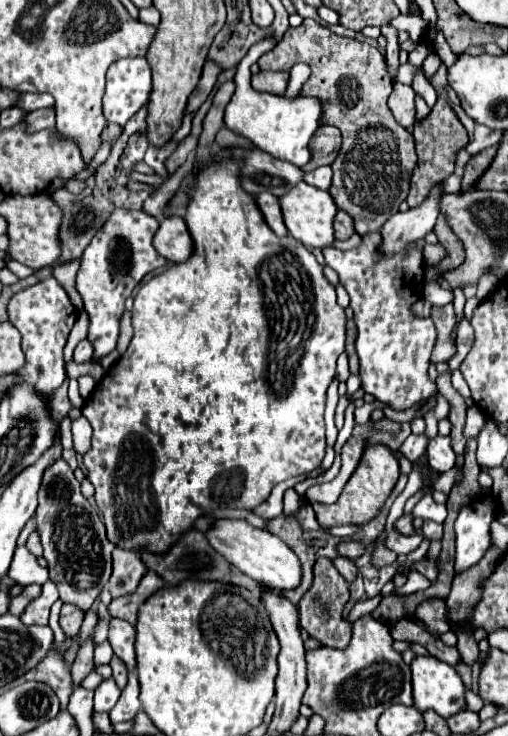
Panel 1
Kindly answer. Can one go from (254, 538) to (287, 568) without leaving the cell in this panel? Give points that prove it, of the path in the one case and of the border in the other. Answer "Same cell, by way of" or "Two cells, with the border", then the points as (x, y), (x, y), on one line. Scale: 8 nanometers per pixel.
Same cell, by way of (262, 560)

